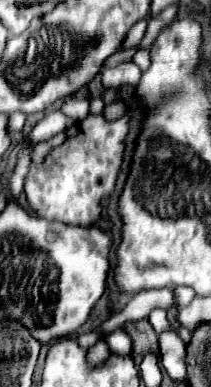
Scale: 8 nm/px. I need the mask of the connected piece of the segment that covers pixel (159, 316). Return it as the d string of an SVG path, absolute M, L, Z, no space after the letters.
M154 309L154 311L150 313L148 321L152 323L152 327L154 327L154 331L156 331L158 335L164 333L164 331L174 331L174 327L170 325L170 321L166 319L166 313L164 313L162 309Z

